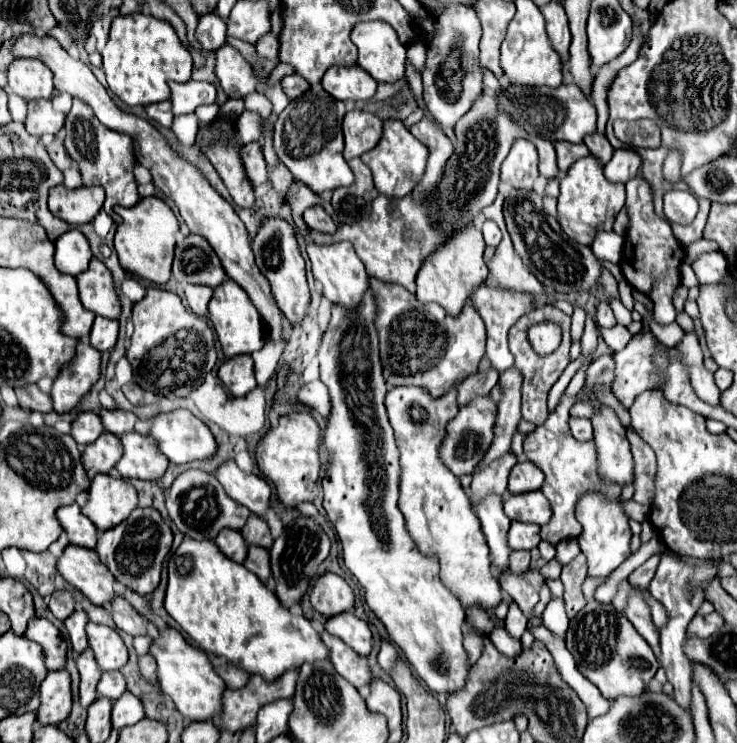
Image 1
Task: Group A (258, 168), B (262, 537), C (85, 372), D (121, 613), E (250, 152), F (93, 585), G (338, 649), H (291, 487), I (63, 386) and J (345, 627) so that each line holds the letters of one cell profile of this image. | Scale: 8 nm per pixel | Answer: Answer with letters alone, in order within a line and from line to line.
A E
B
C I
D
F
G
H
J

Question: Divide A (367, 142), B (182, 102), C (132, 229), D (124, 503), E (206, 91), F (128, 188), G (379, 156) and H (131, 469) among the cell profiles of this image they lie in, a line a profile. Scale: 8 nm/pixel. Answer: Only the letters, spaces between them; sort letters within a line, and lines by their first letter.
A
B E
C
D
F
G
H

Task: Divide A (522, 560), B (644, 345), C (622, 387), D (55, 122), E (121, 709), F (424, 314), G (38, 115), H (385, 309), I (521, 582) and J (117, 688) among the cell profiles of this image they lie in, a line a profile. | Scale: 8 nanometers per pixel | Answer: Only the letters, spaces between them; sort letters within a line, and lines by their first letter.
A
B C
D G
E
F H
I
J

